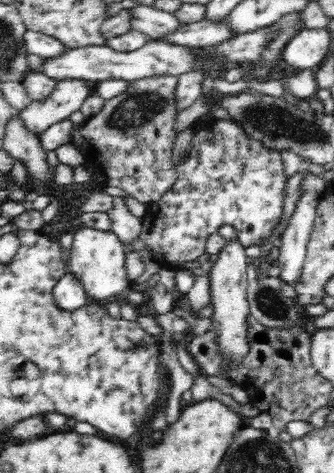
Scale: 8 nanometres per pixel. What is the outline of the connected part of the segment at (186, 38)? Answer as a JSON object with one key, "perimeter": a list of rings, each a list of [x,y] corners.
{"perimeter":[[[205,19],[192,24],[181,23],[177,31],[163,34],[159,38],[150,38],[148,34],[145,34],[147,42],[165,41],[169,44],[181,45],[190,49],[203,48],[203,46],[209,46],[209,44],[219,44],[219,42],[233,37],[233,33],[230,32],[224,21],[214,24],[214,22]]]}

